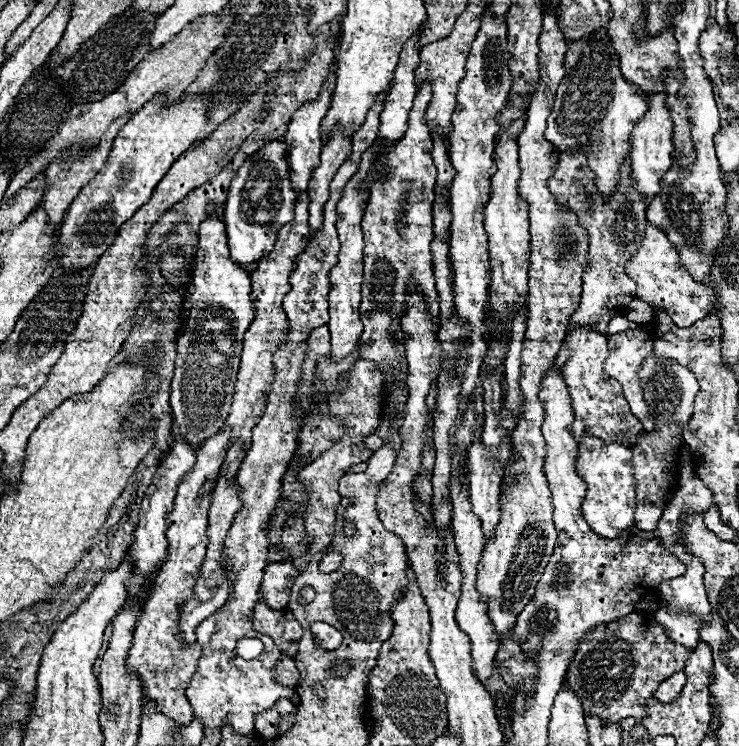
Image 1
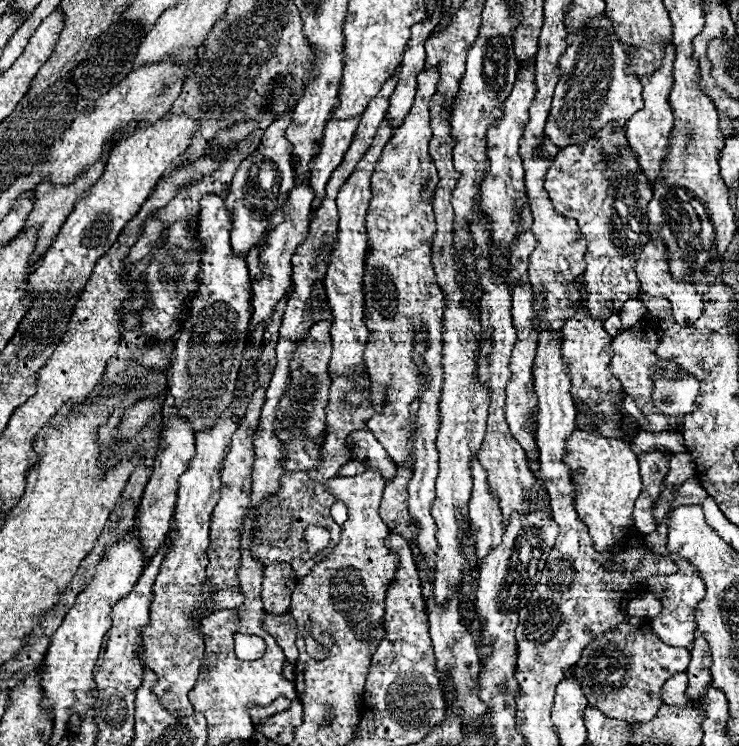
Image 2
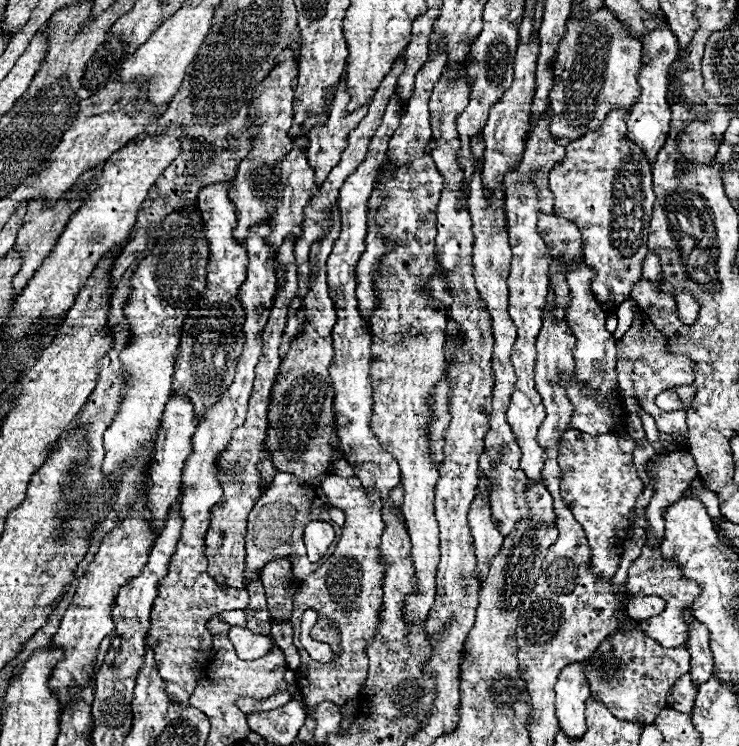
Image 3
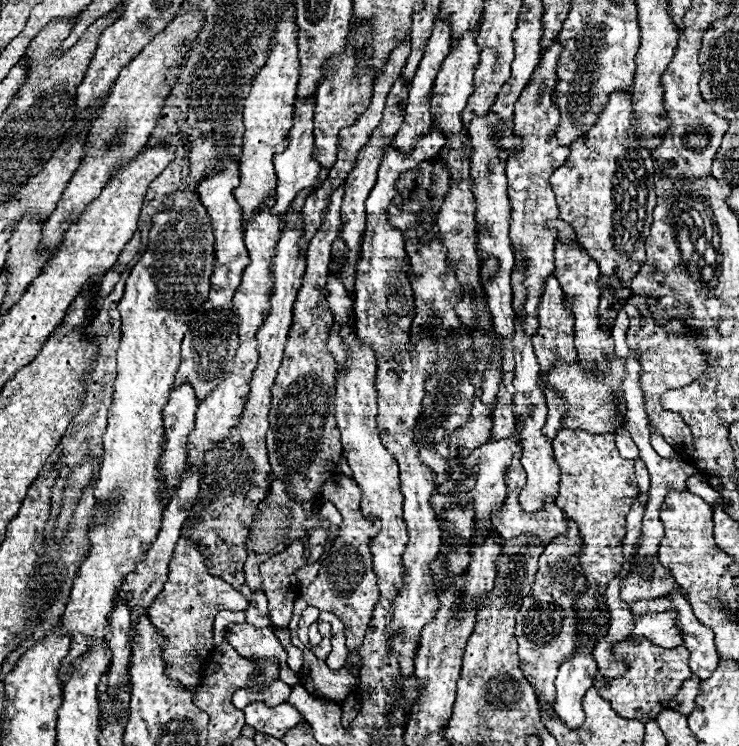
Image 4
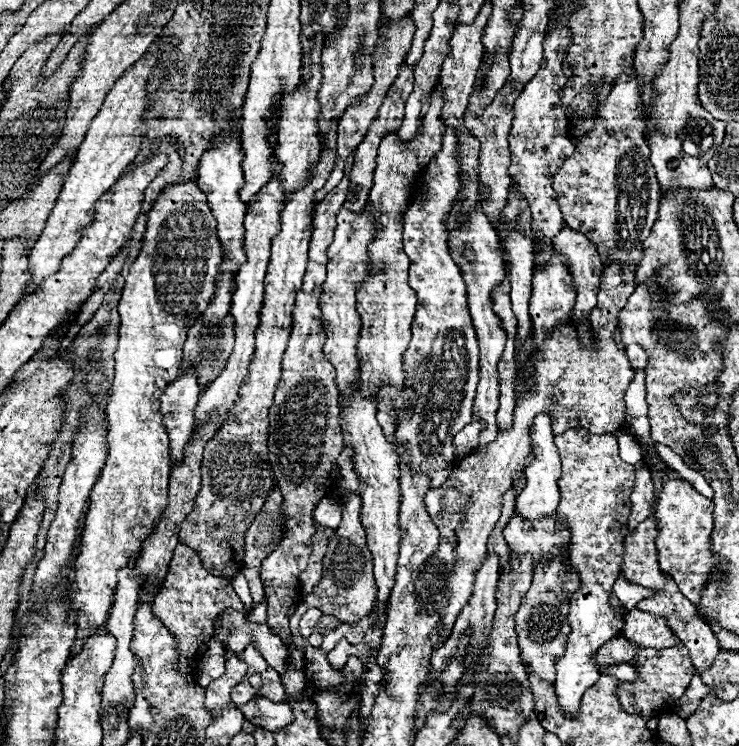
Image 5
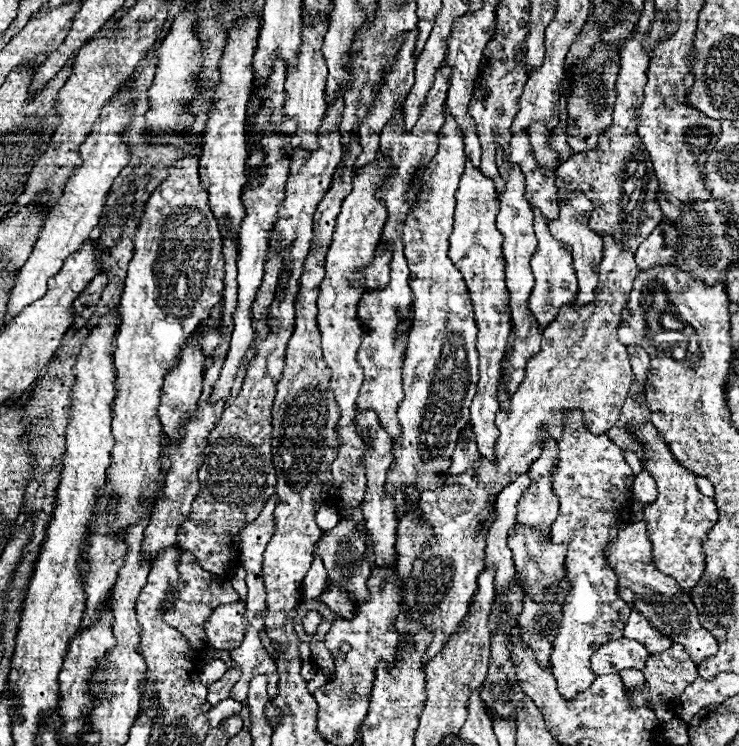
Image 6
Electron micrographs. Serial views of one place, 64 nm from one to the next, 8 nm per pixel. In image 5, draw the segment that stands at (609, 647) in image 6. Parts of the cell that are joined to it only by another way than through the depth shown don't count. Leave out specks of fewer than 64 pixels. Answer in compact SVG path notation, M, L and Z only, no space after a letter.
M614 638L610 642L606 642L598 652L596 652L596 664L598 668L604 668L608 664L614 664L614 662L628 662L628 664L634 664L634 654L636 654L636 648L632 646L630 640L626 638Z

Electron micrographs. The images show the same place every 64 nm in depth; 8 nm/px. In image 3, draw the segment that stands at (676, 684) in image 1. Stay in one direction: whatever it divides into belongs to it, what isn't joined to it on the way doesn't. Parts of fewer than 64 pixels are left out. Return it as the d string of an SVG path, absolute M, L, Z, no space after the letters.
M684 674L682 678L678 678L678 682L674 682L674 686L670 688L670 698L668 698L668 706L680 712L692 712L694 708L694 698L696 698L696 686L692 684L690 676Z

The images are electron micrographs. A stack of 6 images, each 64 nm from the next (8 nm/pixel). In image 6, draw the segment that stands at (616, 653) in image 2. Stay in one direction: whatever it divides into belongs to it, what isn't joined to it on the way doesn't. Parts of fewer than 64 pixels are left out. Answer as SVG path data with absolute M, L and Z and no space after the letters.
M674 644L672 648L668 648L660 654L650 654L646 658L646 666L644 666L642 672L644 672L646 690L626 688L626 696L630 698L632 706L650 706L650 708L654 708L656 704L668 704L674 698L678 698L678 694L682 694L682 690L686 690L686 686L690 686L690 682L694 682L694 678L698 676L696 664L690 660L690 656L686 654L682 644Z

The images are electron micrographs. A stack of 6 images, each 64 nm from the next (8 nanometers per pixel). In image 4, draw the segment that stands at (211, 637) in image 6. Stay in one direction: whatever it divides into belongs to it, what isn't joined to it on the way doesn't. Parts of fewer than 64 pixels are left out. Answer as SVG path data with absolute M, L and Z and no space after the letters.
M230 624L226 628L226 640L232 644L232 648L238 654L242 654L248 660L276 656L280 660L282 682L286 682L288 686L294 686L298 682L296 674L286 664L286 652L280 646L278 638L274 636L272 628L254 628L250 624Z

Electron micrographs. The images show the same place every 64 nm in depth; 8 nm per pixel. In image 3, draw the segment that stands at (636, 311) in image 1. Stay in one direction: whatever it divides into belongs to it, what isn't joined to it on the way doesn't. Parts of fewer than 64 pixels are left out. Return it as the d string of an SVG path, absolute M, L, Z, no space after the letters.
M626 300L618 306L616 316L618 316L618 330L614 332L614 336L620 340L624 336L624 332L632 326L634 322L634 314L636 314L636 302L634 300Z

